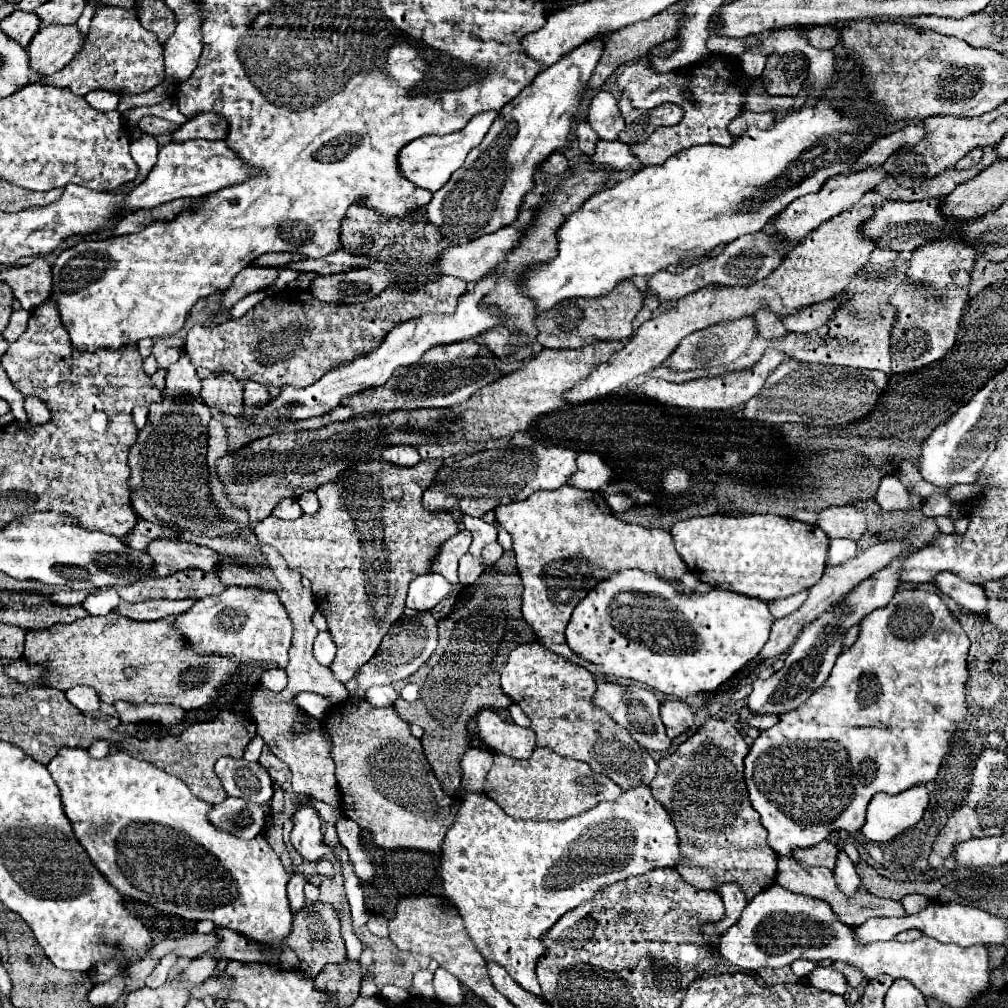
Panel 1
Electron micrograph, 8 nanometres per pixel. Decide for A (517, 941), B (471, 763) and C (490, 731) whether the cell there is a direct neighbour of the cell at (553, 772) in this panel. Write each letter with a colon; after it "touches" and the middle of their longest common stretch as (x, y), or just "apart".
A: touches (547, 819)
B: touches (488, 772)
C: touches (514, 756)

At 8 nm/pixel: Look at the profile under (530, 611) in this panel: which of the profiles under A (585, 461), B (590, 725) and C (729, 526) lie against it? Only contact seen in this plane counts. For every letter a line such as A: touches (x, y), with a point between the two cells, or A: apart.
A: touches (582, 488)
B: touches (553, 651)
C: touches (678, 552)

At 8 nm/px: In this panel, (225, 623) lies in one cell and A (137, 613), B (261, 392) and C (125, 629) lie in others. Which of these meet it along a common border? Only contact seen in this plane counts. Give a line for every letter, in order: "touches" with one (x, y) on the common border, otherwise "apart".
A: touches (189, 609)
B: apart
C: touches (202, 653)

